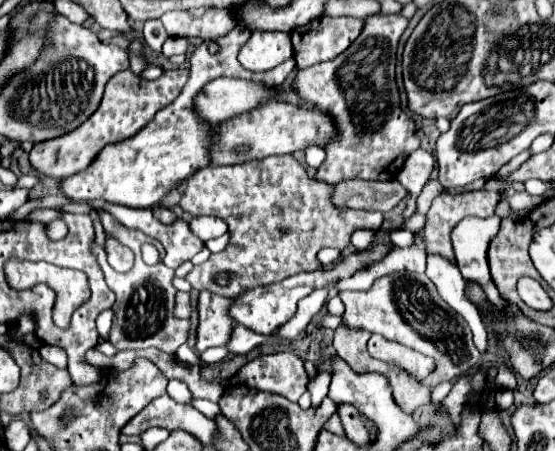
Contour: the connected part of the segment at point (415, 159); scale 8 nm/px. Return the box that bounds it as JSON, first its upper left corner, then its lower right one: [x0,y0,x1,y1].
[397,149,434,220]

